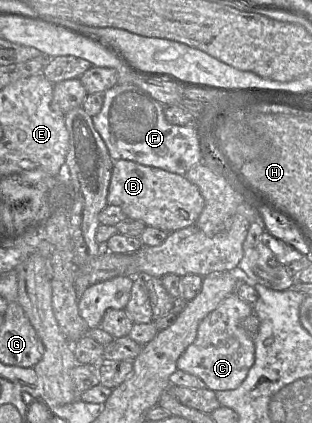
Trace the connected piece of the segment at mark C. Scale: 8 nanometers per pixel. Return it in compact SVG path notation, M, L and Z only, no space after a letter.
M236 292L227 296L198 327L195 341L184 351L177 361L177 369L199 377L207 388L216 392L234 390L246 378L255 361L254 338L250 337L243 328L242 321L254 313L253 305L241 299Z

